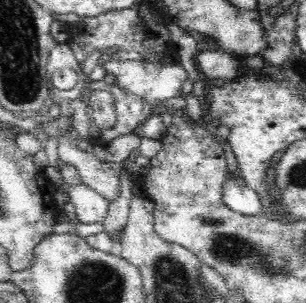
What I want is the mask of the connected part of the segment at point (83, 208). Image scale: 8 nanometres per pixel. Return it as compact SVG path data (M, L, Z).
M47 167L44 169L45 176L57 186L58 191L67 191L68 197L71 199L75 213L80 222L83 223L103 223L105 217L109 213L109 200L105 196L97 193L87 185L66 185L62 181L61 171L56 167Z

